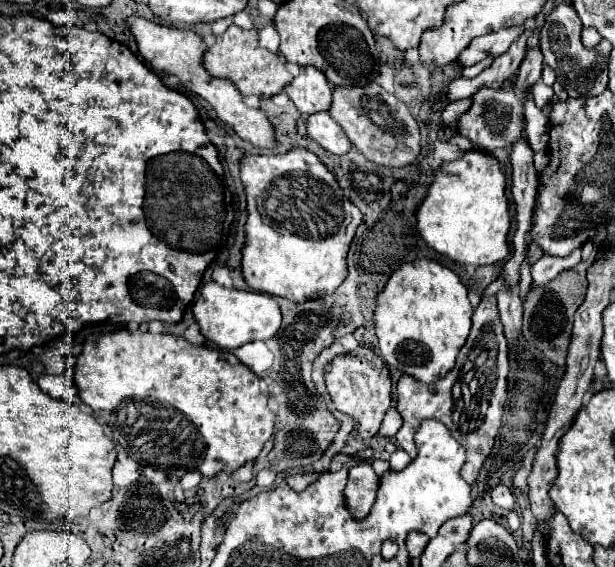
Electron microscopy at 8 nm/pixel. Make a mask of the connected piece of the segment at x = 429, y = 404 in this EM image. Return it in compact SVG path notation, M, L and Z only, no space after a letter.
M486 295L482 297L478 309L472 315L472 331L468 335L468 341L464 349L460 349L454 369L448 371L446 377L436 381L432 389L428 389L428 385L420 385L420 381L414 381L414 377L408 375L402 375L400 381L396 383L398 393L396 409L404 419L402 429L396 433L398 445L414 459L416 457L414 435L420 423L424 419L442 421L452 433L452 437L466 449L466 463L460 475L464 477L464 481L472 485L478 477L478 471L482 469L484 459L490 455L502 425L502 411L506 405L506 375L508 375L508 351L504 327L496 305L496 295Z

